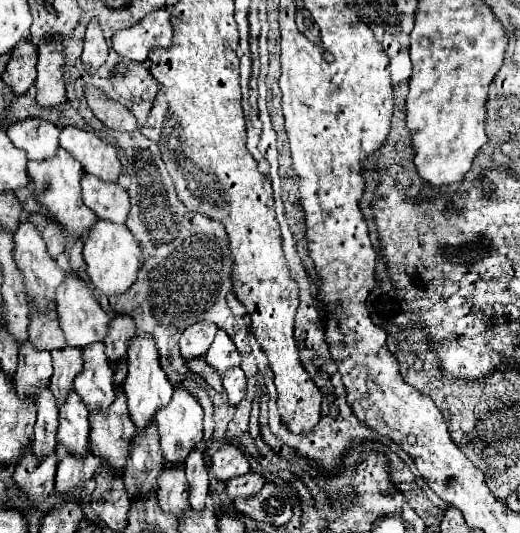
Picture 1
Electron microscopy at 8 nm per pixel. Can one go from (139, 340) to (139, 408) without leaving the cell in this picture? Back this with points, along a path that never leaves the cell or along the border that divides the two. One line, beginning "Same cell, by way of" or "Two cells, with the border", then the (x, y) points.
Same cell, by way of (146, 349), (146, 394), (141, 408)

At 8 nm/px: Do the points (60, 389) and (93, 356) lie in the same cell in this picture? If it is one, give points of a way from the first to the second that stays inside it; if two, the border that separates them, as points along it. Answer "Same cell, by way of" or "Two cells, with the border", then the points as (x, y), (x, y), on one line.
Two cells, with the border (73, 390), (74, 379), (77, 378), (79, 374), (81, 374), (83, 369), (82, 352)

